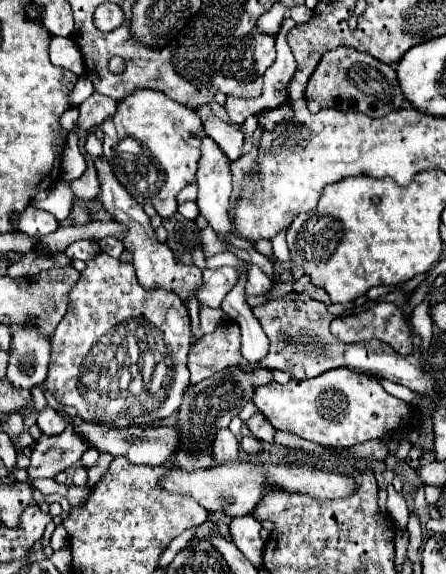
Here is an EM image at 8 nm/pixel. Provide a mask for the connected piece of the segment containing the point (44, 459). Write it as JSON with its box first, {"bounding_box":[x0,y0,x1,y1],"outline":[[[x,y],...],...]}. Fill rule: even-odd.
{"bounding_box":[27,427,87,481],"outline":[[[69,427],[55,437],[41,435],[31,453],[31,465],[27,467],[27,475],[31,481],[53,479],[57,473],[77,463],[85,449],[87,443],[83,443],[83,439],[79,439],[79,435],[75,435],[75,431],[71,431]]]}

